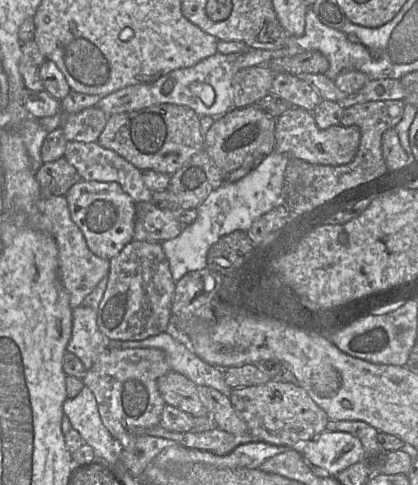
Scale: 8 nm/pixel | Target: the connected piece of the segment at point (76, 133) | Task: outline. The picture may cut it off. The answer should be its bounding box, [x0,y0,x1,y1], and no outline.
[61,106,108,142]

